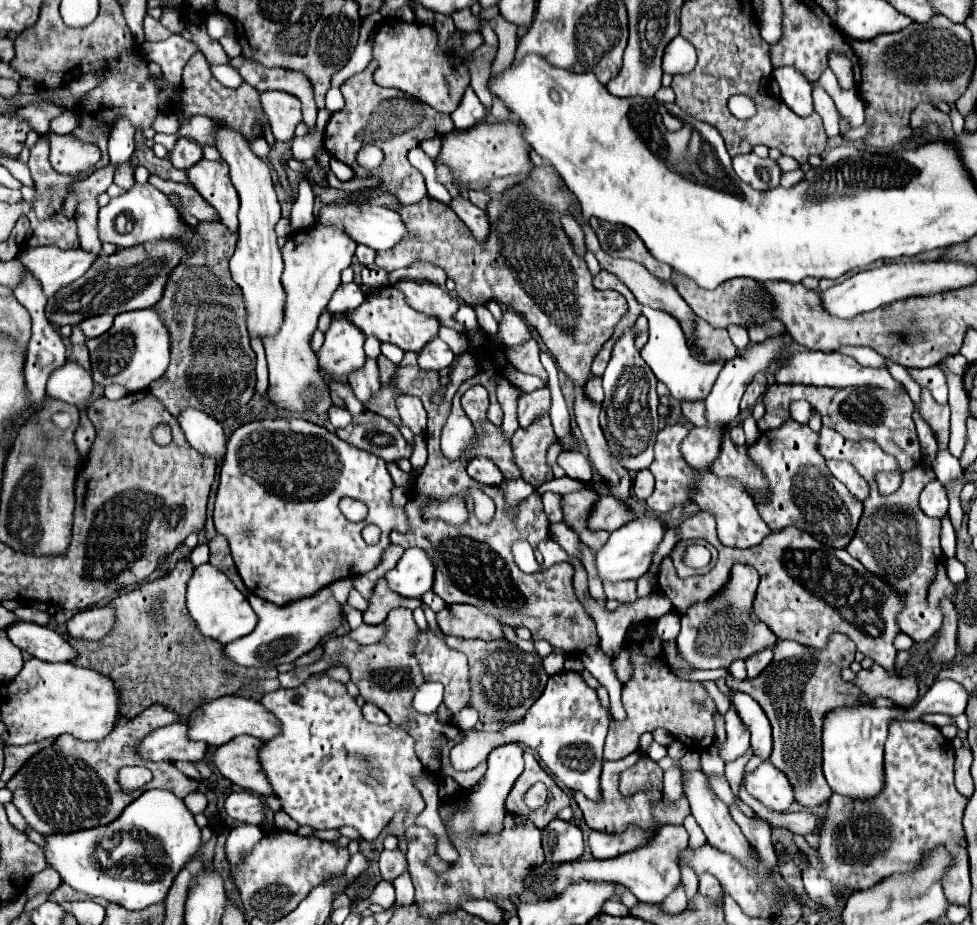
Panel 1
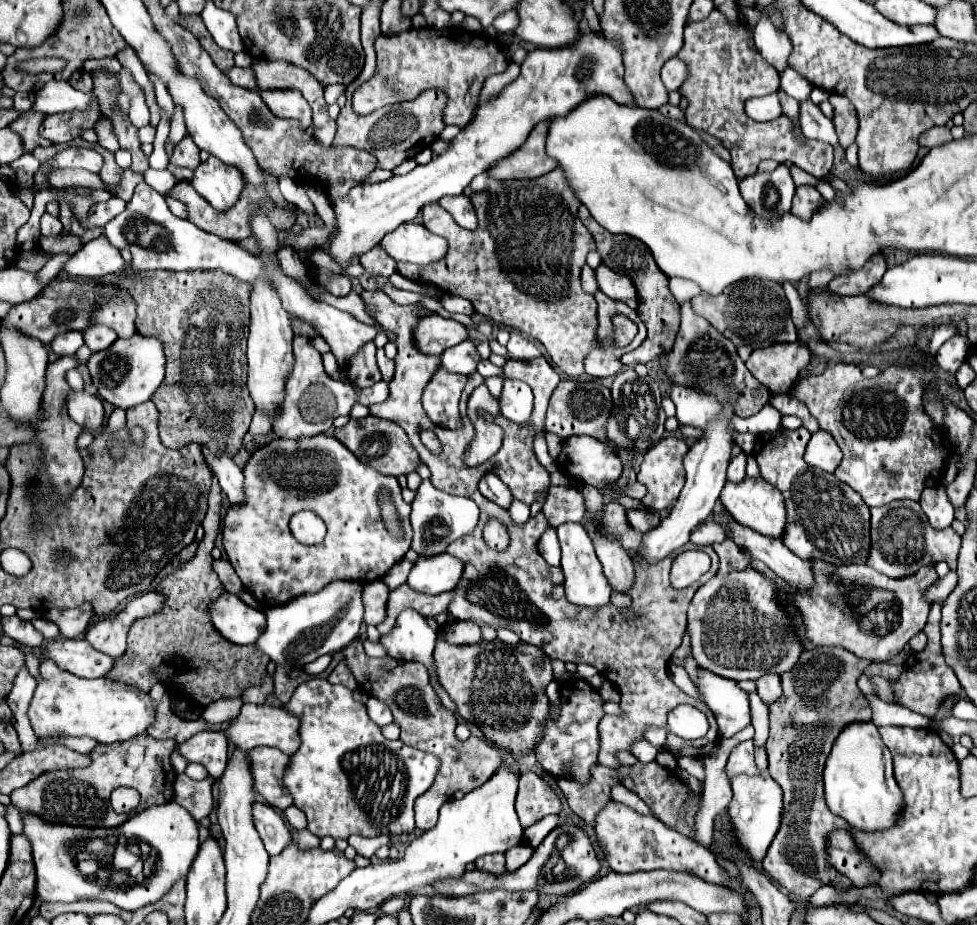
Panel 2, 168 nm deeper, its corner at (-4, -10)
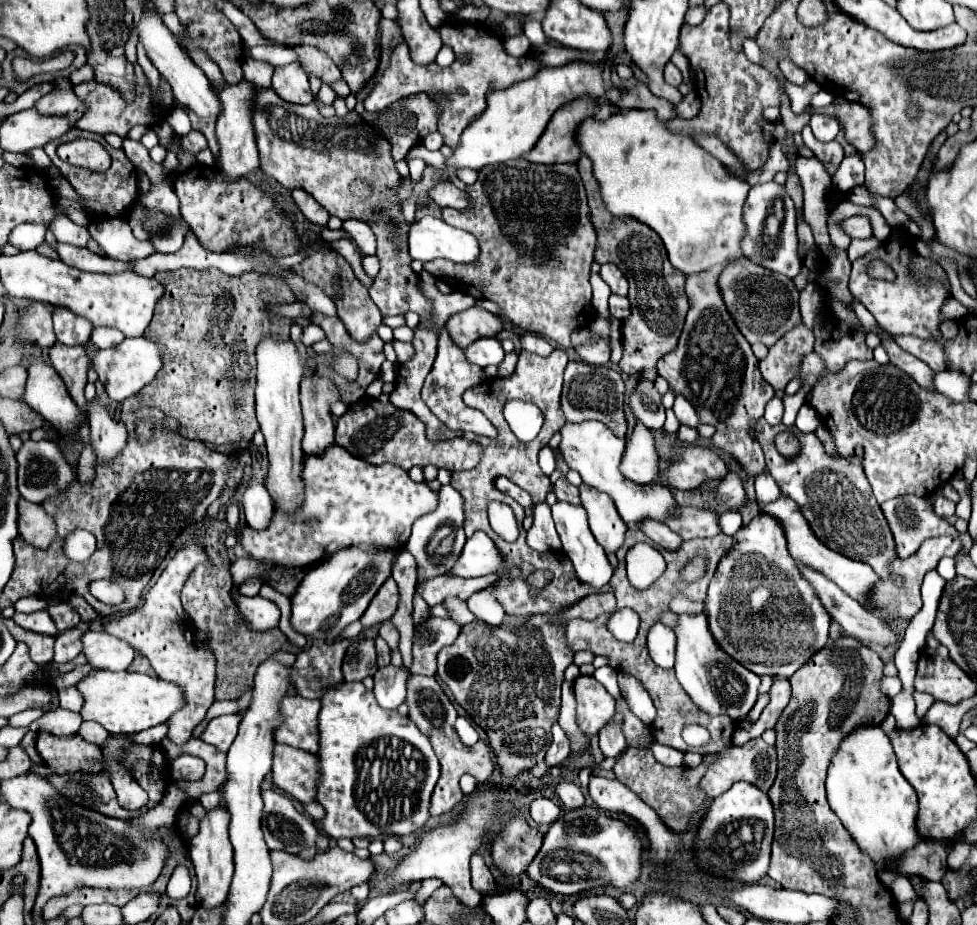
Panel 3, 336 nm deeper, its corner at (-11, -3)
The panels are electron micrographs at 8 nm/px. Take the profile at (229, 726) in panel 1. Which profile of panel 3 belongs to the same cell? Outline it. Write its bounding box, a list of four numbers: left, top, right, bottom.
[274,695,322,753]

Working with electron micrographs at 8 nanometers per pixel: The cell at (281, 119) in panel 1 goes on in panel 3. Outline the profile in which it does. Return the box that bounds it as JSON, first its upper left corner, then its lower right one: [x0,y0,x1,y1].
[272,63,314,103]

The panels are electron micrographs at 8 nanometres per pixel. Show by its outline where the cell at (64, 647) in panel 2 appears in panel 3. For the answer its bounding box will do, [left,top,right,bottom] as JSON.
[82,631,136,671]

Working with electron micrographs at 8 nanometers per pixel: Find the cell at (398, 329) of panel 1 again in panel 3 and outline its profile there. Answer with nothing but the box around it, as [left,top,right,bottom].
[446,307,502,347]

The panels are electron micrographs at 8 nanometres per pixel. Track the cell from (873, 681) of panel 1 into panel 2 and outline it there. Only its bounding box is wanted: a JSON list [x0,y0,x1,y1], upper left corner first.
[891,602,961,718]

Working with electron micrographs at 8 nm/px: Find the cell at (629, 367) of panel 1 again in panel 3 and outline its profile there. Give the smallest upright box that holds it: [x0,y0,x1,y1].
[630,379,666,431]

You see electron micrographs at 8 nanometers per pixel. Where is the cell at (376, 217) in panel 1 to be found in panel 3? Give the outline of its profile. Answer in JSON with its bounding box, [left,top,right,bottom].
[410,217,480,263]

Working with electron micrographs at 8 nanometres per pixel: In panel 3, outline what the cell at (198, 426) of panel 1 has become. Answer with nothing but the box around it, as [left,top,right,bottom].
[242,479,274,531]

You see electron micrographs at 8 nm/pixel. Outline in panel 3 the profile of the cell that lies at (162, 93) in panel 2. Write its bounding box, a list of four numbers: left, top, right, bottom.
[168,107,192,137]

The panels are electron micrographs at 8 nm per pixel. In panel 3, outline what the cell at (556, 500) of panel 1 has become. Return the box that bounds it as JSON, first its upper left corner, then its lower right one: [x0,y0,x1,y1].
[554,477,580,505]

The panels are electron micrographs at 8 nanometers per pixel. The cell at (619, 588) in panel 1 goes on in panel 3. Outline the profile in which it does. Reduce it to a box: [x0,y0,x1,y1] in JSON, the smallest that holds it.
[578,483,626,553]

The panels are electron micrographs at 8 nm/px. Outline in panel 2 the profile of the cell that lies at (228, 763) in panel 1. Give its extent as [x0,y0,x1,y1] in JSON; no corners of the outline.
[247,746,293,810]

